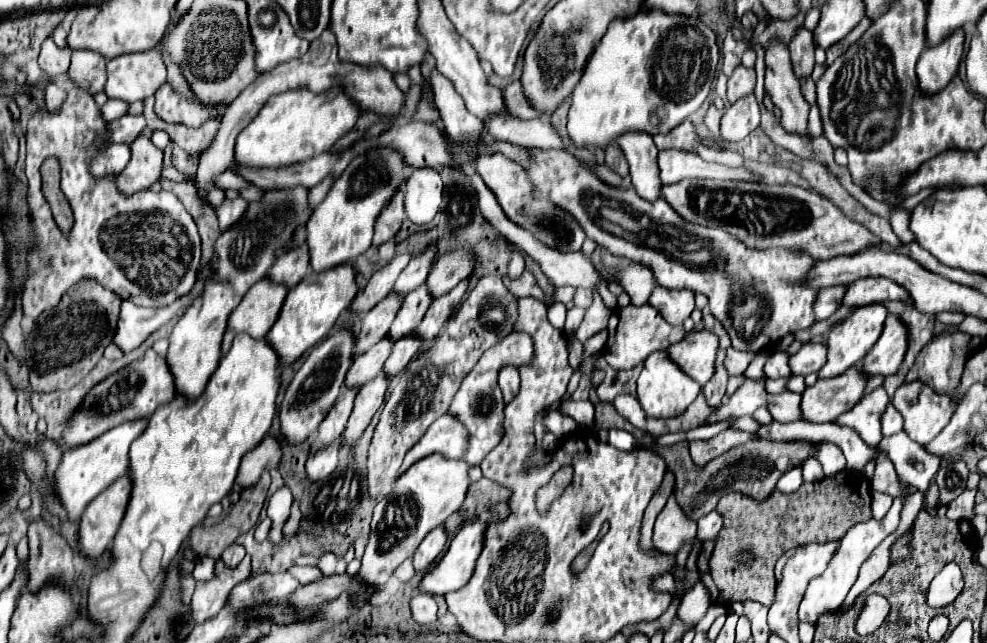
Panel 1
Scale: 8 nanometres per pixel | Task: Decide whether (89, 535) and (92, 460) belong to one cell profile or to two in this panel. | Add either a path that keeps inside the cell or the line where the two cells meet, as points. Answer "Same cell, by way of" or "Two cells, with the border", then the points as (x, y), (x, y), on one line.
Two cells, with the border (79, 522), (86, 507), (102, 491), (105, 491), (116, 479), (129, 474)

